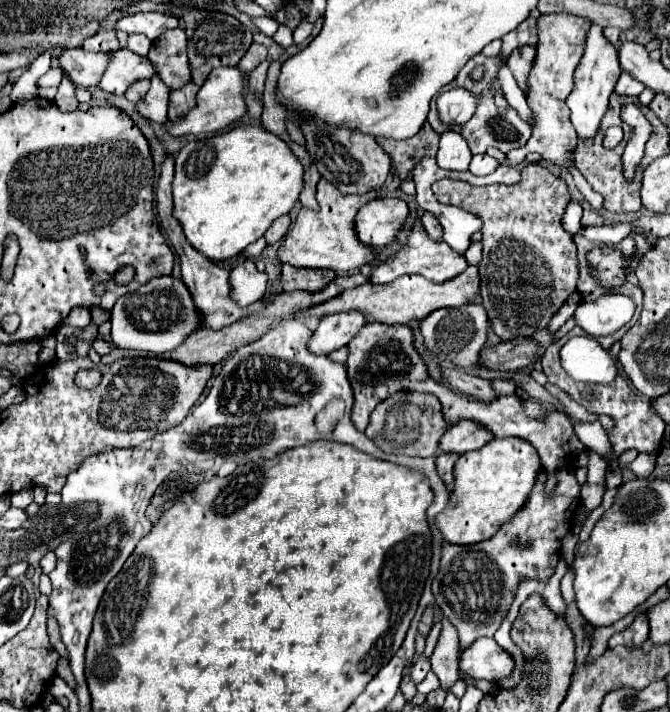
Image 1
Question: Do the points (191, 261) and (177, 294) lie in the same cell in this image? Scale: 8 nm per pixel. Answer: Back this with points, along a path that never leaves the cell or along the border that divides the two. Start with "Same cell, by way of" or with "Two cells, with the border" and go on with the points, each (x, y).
Two cells, with the border (181, 279), (184, 282), (184, 285), (186, 285), (186, 287), (188, 288), (190, 295), (192, 296), (195, 312), (198, 312), (199, 328)

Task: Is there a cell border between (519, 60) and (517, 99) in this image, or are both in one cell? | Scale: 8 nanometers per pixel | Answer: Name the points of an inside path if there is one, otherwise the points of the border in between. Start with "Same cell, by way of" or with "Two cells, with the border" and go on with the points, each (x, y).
Two cells, with the border (505, 66), (512, 72), (518, 87), (527, 94)

